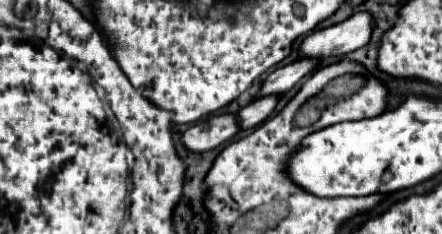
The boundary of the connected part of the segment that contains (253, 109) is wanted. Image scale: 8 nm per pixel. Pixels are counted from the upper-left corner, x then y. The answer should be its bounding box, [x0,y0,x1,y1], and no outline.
[237,96,279,130]

